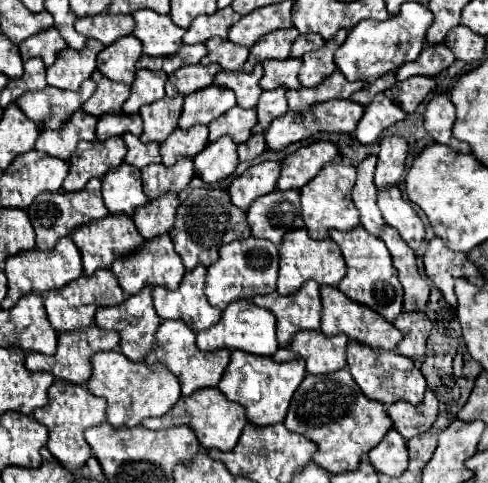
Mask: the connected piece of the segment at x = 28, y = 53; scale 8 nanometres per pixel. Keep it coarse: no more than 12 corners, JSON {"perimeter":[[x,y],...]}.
{"perimeter":[[53,28],[19,44],[23,60],[51,66],[67,44]]}

